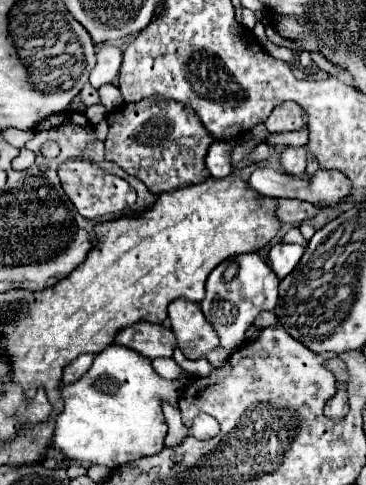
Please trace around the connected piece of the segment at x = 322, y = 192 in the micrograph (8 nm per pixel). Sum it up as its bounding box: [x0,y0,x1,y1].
[248,168,350,206]

